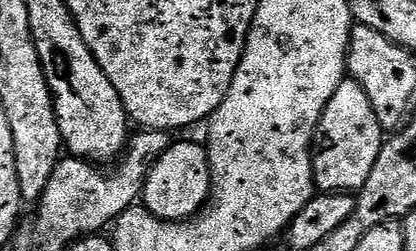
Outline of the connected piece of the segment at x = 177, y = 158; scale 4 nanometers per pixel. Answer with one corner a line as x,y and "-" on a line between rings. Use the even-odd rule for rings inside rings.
175,140
150,167
141,204
162,221
185,221
205,206
210,196
210,164
205,148
194,141

